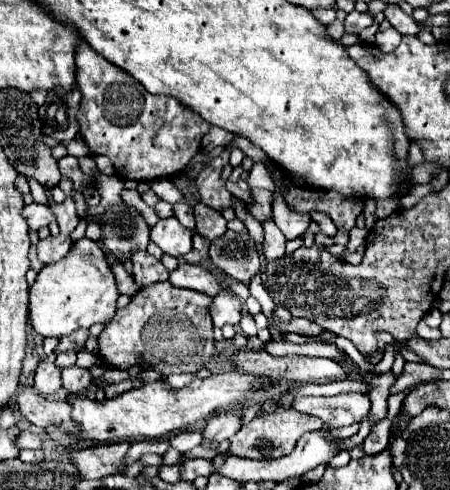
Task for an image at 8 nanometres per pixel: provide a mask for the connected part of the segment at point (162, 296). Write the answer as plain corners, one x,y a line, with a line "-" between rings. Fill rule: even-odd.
169,281
153,283
149,287
141,287
131,303
123,309
117,309
117,315
105,325
105,329
99,335
99,357
113,369
119,371
129,371
131,367
137,369
153,369
161,375
169,373
197,373
199,369
207,367
207,363
215,355
215,339
213,339
213,323
209,315
209,303
211,297
193,289
177,289
-
139,357
143,363
151,365
137,365

